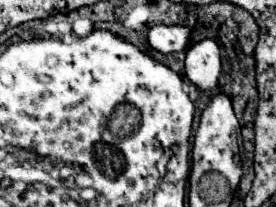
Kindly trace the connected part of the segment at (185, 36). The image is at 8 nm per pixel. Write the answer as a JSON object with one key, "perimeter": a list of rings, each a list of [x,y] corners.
{"perimeter":[[[156,24],[148,32],[148,42],[152,48],[156,48],[162,54],[180,52],[186,50],[186,46],[190,44],[190,28],[182,24],[174,24],[174,26]]]}

